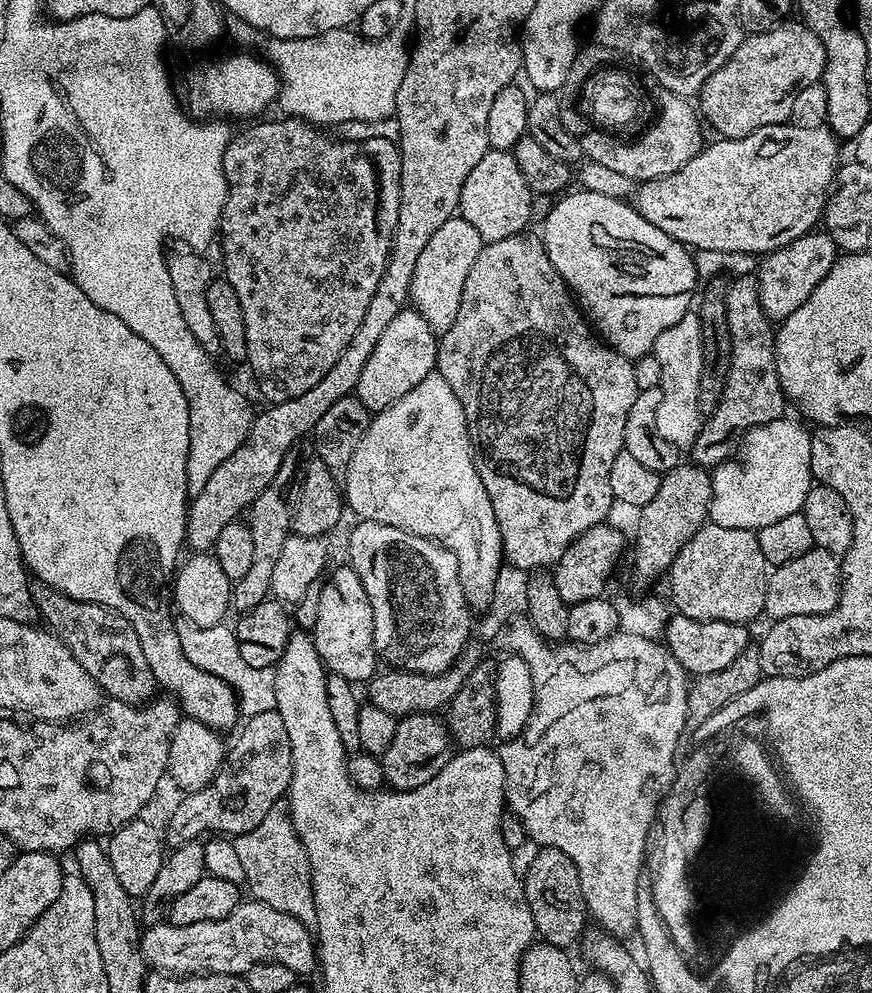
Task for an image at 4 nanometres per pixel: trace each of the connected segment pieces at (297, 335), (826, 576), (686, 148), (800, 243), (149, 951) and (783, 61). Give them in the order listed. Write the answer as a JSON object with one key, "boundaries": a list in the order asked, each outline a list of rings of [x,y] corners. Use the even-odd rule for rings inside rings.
{"boundaries":[[[[279,119],[269,124],[256,124],[245,132],[237,131],[233,135],[224,155],[224,177],[229,186],[218,225],[218,240],[224,246],[222,276],[230,282],[230,286],[234,286],[234,294],[238,294],[238,302],[242,302],[242,318],[246,322],[246,364],[252,367],[265,401],[273,404],[298,398],[298,394],[306,394],[306,390],[318,386],[326,370],[338,362],[342,350],[346,350],[350,338],[354,338],[354,333],[358,331],[358,326],[362,326],[362,318],[366,318],[366,306],[370,306],[370,298],[374,298],[378,290],[388,253],[392,251],[392,235],[396,232],[400,213],[400,149],[397,141],[386,138],[342,140],[335,135],[323,136],[319,127],[306,120]]],[[[815,546],[802,554],[802,558],[775,565],[768,577],[763,615],[778,621],[794,615],[822,615],[834,610],[840,596],[840,565],[833,552]]],[[[664,94],[661,97],[661,100],[658,100],[658,115],[653,119],[650,127],[631,142],[608,144],[609,137],[603,131],[589,130],[585,132],[580,137],[584,156],[593,164],[606,166],[606,170],[626,174],[626,178],[630,178],[634,182],[641,179],[640,172],[667,174],[677,172],[682,166],[686,166],[686,162],[690,162],[690,158],[694,158],[700,153],[700,149],[705,147],[705,129],[702,127],[697,109],[693,105],[691,108],[688,105],[691,103],[685,97],[671,94]]],[[[813,230],[807,232],[802,238],[782,246],[778,250],[767,253],[763,257],[764,265],[758,271],[758,294],[762,302],[762,310],[773,322],[783,322],[814,294],[814,286],[830,274],[830,270],[838,259],[836,244],[824,230]]],[[[245,899],[226,918],[214,922],[190,922],[190,926],[174,926],[156,922],[145,927],[140,938],[144,963],[157,972],[174,976],[195,976],[217,972],[238,976],[258,962],[282,962],[289,970],[304,974],[317,967],[318,945],[309,925],[266,906],[261,900]]],[[[789,19],[787,22],[782,22],[777,28],[771,28],[769,32],[754,32],[745,35],[744,41],[738,46],[738,50],[734,50],[734,54],[729,58],[724,65],[718,70],[714,70],[714,74],[710,74],[710,78],[706,78],[706,82],[701,86],[698,93],[698,112],[701,117],[706,121],[707,127],[713,128],[716,131],[715,135],[717,137],[723,138],[725,140],[741,140],[746,138],[750,134],[754,134],[758,130],[762,130],[766,126],[774,126],[775,124],[786,124],[791,121],[791,106],[794,103],[794,98],[797,97],[798,92],[805,90],[811,84],[821,83],[822,77],[824,75],[824,63],[827,62],[826,50],[824,49],[824,43],[816,37],[814,30],[810,30],[807,24],[801,22],[799,19],[792,20]]]]}

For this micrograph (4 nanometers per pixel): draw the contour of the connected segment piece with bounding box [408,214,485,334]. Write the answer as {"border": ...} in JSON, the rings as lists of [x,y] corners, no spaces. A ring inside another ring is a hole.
{"border":[[[458,214],[442,222],[430,242],[426,242],[414,266],[414,278],[410,282],[408,295],[411,307],[422,314],[422,318],[426,318],[432,332],[442,334],[454,326],[454,318],[458,318],[458,306],[462,306],[462,286],[466,286],[466,274],[470,274],[470,266],[474,266],[474,258],[478,258],[484,245],[478,230]]]}

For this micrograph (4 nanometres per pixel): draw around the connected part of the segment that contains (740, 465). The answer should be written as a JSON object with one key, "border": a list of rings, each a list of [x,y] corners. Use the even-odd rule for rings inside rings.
{"border":[[[781,418],[774,422],[766,422],[757,428],[749,428],[742,436],[744,449],[741,450],[740,457],[738,452],[735,458],[729,458],[711,469],[712,497],[708,507],[708,520],[711,523],[731,528],[759,530],[771,526],[773,522],[782,522],[782,518],[803,509],[806,494],[814,483],[810,466],[812,432],[804,429],[805,425],[799,419],[796,419],[797,421],[788,419]]]}

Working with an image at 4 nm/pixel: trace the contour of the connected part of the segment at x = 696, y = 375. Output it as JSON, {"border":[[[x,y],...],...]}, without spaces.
{"border":[[[689,310],[685,316],[678,318],[678,322],[674,322],[674,326],[662,330],[662,334],[658,334],[654,342],[651,355],[656,356],[658,363],[662,366],[662,382],[659,387],[662,390],[662,402],[658,402],[658,422],[656,423],[658,434],[662,434],[662,438],[678,450],[691,450],[698,438],[702,423],[702,413],[698,402],[698,382],[702,382],[704,339],[702,338],[702,320],[699,315]]]}

